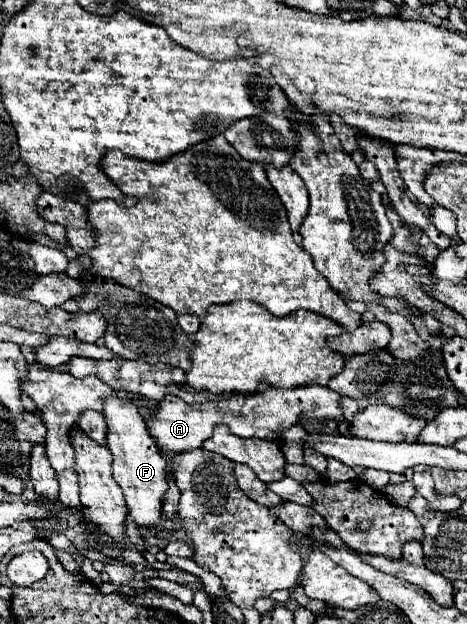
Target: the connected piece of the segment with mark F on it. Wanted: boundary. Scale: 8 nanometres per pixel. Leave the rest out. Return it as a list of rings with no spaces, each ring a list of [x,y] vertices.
[[[107,398],[105,400],[105,420],[107,420],[107,448],[113,452],[113,478],[121,486],[129,518],[139,528],[157,526],[163,518],[163,496],[167,492],[167,460],[159,454],[161,450],[151,440],[147,424],[131,400]]]

